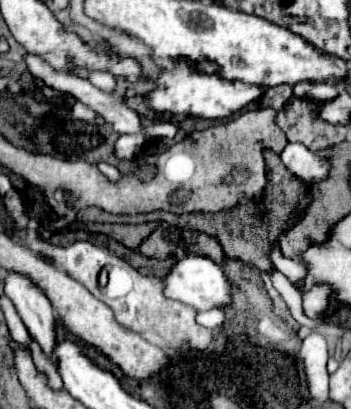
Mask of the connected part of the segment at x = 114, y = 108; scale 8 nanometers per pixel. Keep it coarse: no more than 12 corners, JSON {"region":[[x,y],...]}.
{"region":[[28,54],[26,66],[46,86],[96,110],[120,134],[142,130],[124,94],[108,94],[84,78]]}

